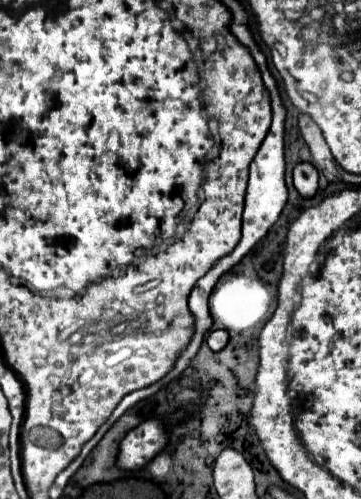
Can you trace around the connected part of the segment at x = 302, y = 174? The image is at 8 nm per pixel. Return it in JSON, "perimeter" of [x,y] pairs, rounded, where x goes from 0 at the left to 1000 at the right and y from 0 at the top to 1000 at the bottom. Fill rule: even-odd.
{"perimeter":[[[834,325],[817,333],[812,341],[812,361],[817,361],[817,377],[828,381],[828,389],[845,389],[845,397],[867,397],[873,381],[878,381],[878,341],[850,329]]]}

